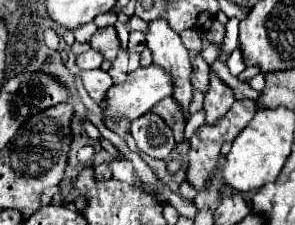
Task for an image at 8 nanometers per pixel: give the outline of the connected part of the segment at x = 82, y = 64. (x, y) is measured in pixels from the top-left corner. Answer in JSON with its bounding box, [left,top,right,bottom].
[76,49,104,69]

